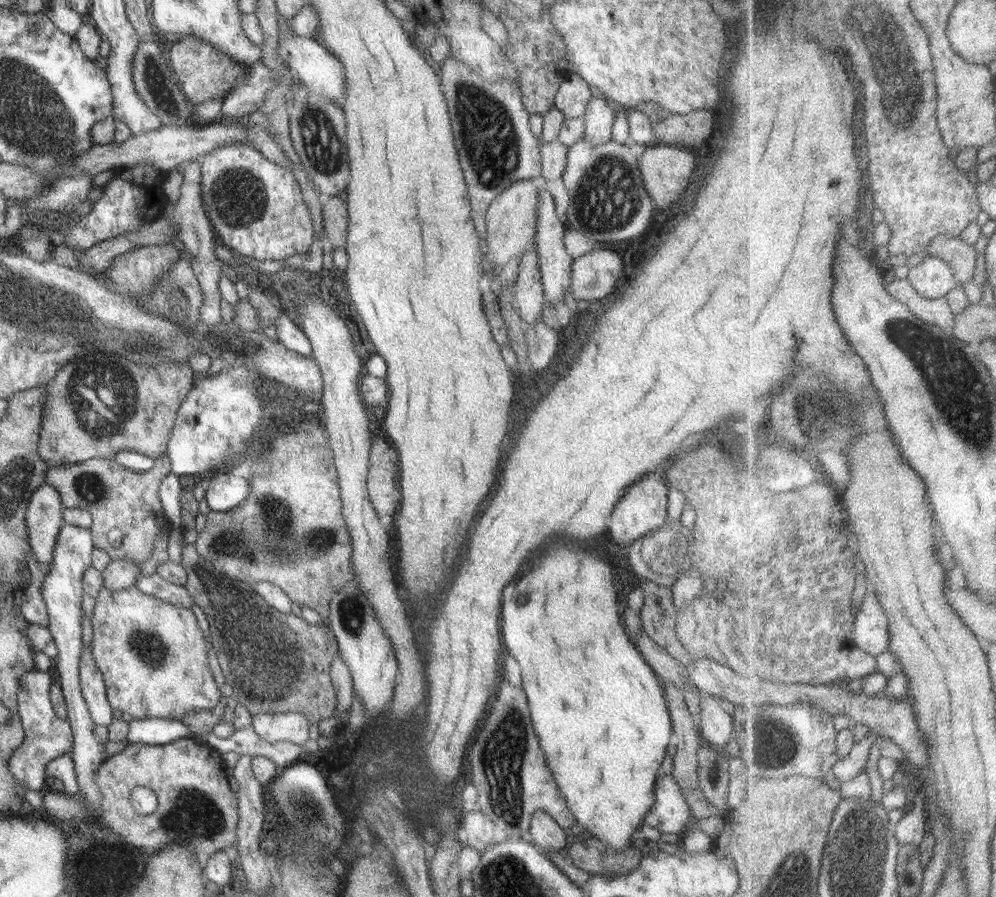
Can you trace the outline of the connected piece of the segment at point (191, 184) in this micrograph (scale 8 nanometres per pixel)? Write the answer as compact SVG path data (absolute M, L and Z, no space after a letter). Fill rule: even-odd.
M201 160L183 164L184 170L181 170L184 179L180 187L181 195L176 204L168 203L162 212L166 219L174 221L174 226L178 230L178 237L184 243L188 255L192 256L191 267L195 272L195 277L199 280L202 292L203 303L200 307L201 320L207 325L215 325L223 321L220 315L221 292L219 289L220 279L224 276L222 271L222 260L216 257L214 253L215 243L218 242L214 232L211 220L207 217L207 211L203 205L201 197Z

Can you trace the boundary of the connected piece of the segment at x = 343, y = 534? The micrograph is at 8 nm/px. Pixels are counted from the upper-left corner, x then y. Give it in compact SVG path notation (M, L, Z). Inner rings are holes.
M314 419L302 420L298 426L292 426L290 432L280 434L280 436L276 436L272 441L267 439L267 441L270 442L270 446L266 444L266 448L268 448L266 459L268 459L268 465L270 465L270 469L272 469L270 470L270 474L268 474L268 476L254 476L254 478L249 478L249 488L252 488L252 490L250 490L248 498L246 498L244 502L240 502L240 506L232 508L232 510L228 510L228 512L208 512L208 514L206 514L206 525L195 542L195 549L200 553L200 556L209 560L210 564L214 565L216 570L224 572L224 574L230 576L230 578L242 580L242 582L249 583L250 585L263 581L280 586L294 601L300 604L306 603L312 610L316 610L322 618L320 621L321 624L325 624L327 614L329 613L329 601L332 595L334 595L336 590L340 590L350 584L355 578L354 562L352 562L353 546L347 524L342 517L339 479L327 431L322 422L319 423Z

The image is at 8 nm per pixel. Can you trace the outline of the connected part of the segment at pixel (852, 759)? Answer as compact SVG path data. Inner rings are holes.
M871 730L869 737L858 742L848 756L841 758L840 762L833 768L833 774L836 778L841 782L850 782L860 775L863 772L864 766L870 760L872 746L874 746L874 742L878 738L883 739L882 736Z

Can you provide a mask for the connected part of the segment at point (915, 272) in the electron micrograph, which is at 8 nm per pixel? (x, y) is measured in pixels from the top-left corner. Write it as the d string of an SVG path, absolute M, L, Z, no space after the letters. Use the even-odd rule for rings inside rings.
M939 256L926 257L924 264L910 269L909 279L922 296L929 299L947 297L960 282L951 264Z

